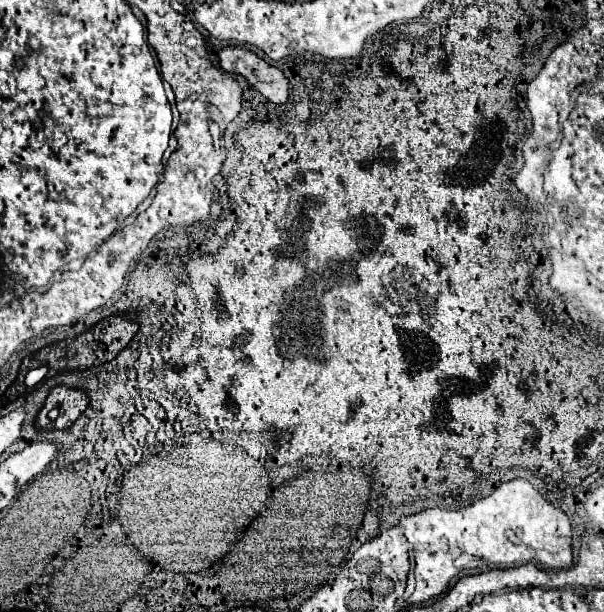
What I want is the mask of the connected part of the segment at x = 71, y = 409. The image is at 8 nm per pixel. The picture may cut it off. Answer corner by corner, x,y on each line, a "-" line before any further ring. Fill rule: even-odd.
55,386
45,402
45,406
41,408
39,416
37,416
37,428
41,430
51,430
51,428
67,428
71,426
77,416
89,406
89,396
85,390
81,388
69,388
69,386
-
57,410
57,418
55,424
49,418
49,412

